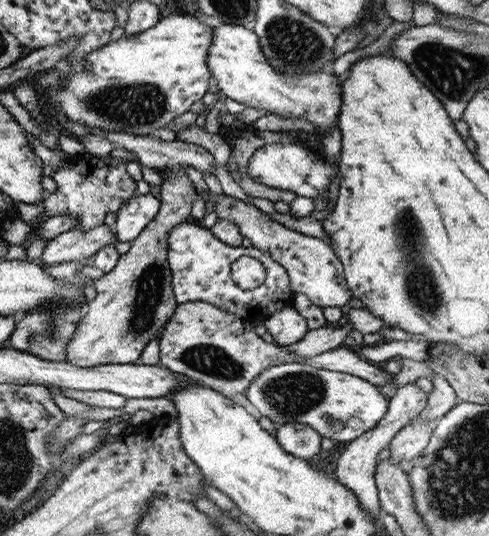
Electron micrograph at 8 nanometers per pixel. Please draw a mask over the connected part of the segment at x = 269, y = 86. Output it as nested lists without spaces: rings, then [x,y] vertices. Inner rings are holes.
[[[220,25],[213,28],[207,68],[216,80],[218,92],[242,106],[266,110],[272,116],[308,120],[323,135],[337,126],[336,118],[341,108],[341,77],[334,76],[329,70],[295,76],[277,72],[261,52],[256,34],[245,30],[242,25]]]

